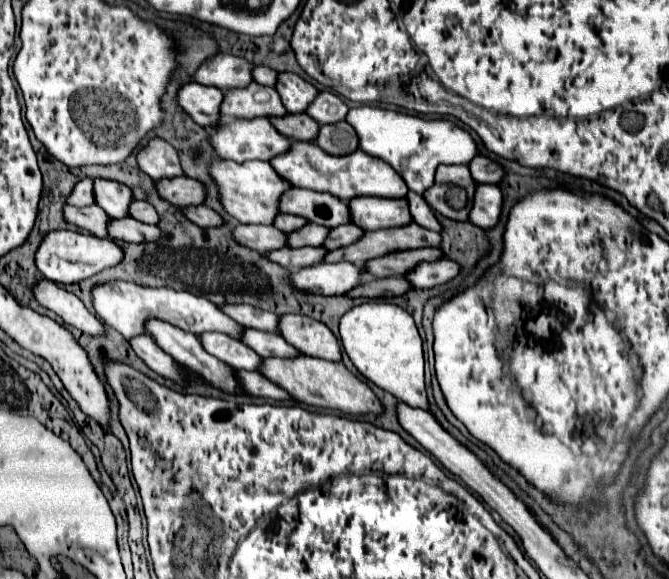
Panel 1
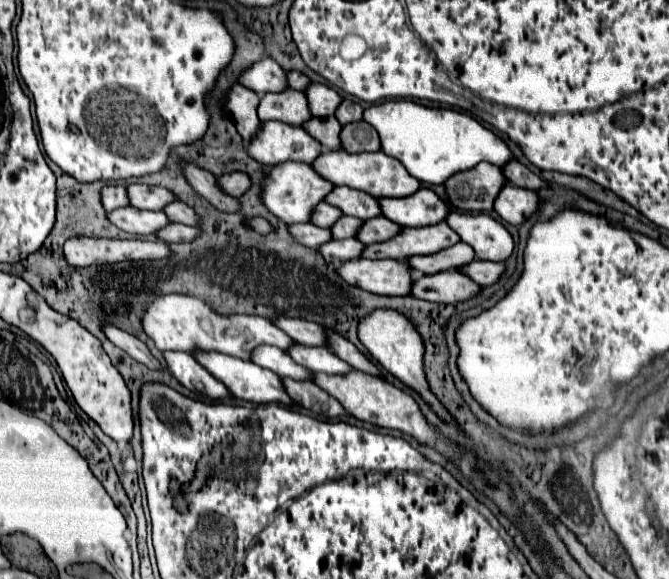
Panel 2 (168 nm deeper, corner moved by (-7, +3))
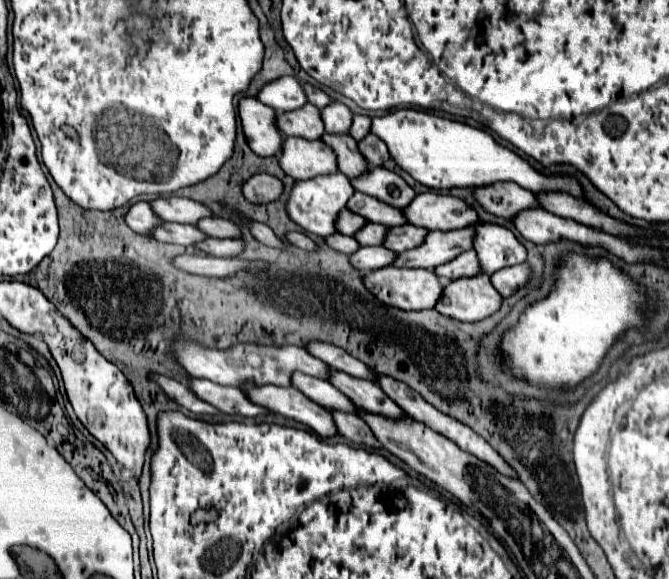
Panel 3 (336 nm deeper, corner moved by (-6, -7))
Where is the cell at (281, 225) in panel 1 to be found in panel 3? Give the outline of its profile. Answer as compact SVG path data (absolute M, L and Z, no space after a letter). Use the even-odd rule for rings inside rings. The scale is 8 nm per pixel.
M344 209L342 213L338 213L338 231L342 235L354 235L354 231L358 231L360 227L364 227L366 219L362 219L360 215Z

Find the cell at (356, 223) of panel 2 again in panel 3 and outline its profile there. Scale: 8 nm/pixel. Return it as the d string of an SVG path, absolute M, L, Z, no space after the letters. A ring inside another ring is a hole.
M366 223L366 227L362 227L362 231L356 231L354 233L354 239L358 241L360 247L366 247L366 245L382 245L384 233L386 233L386 227L378 225L378 223Z

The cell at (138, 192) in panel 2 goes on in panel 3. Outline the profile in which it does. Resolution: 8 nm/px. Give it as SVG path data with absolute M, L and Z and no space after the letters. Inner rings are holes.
M158 197L150 201L150 207L154 207L156 215L162 215L162 221L176 221L176 223L198 223L198 219L212 215L210 209L204 205L184 199L184 197Z

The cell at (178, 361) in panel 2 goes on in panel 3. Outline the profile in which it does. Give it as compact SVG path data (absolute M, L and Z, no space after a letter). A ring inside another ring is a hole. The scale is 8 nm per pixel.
M190 379L190 389L194 389L194 393L198 397L202 397L202 401L210 403L212 407L216 407L222 413L228 415L244 415L244 417L256 417L260 413L266 413L266 409L250 403L246 399L246 395L238 389L238 387L222 387L216 383L210 383L206 379Z

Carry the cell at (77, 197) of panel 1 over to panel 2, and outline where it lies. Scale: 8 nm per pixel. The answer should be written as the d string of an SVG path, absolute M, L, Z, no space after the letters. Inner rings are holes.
M111 185L103 189L103 207L107 211L119 209L119 207L129 207L129 197L127 197L127 189L123 185Z

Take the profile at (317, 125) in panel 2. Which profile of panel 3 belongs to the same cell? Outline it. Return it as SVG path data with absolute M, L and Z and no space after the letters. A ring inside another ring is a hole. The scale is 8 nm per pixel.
M324 133L320 137L326 145L330 145L330 149L336 153L336 159L338 159L338 169L346 175L346 177L358 177L362 175L368 165L364 161L364 157L360 155L358 147L356 147L356 141L346 133L346 135L330 135L330 133Z

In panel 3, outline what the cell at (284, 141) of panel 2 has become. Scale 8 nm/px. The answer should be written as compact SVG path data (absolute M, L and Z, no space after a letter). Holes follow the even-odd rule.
M286 137L282 141L278 163L284 173L296 181L338 171L334 151L330 151L320 139L308 141L302 137Z

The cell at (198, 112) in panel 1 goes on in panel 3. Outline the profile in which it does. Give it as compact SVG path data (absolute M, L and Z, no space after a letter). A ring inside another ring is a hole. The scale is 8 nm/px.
M254 97L240 99L240 121L250 149L256 155L276 155L282 145L282 137L274 127L276 111L266 107Z

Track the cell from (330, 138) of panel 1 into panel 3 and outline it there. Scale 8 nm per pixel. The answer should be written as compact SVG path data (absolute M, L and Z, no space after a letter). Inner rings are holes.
M368 133L366 139L358 141L358 149L362 151L362 157L370 163L370 167L376 167L376 165L382 165L390 155L388 155L388 149L384 145L382 139L378 139L376 135Z

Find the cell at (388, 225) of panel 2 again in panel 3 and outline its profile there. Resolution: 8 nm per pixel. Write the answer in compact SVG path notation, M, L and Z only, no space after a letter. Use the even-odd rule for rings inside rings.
M402 225L402 227L390 227L386 231L386 239L384 239L384 247L394 251L394 253L402 253L408 249L418 247L424 237L426 237L426 229L422 227L412 227L412 225Z

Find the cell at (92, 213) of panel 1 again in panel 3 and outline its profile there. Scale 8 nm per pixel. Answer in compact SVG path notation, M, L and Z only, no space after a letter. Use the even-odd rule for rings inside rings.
M162 223L162 227L158 227L158 231L154 231L152 239L162 241L162 243L176 243L176 245L184 245L190 247L196 241L202 241L206 235L200 233L194 225L184 225L184 223Z

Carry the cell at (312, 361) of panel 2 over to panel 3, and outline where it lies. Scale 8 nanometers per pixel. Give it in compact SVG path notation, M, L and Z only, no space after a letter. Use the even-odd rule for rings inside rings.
M330 369L328 383L338 387L350 401L358 403L358 407L362 407L366 411L380 413L380 415L390 417L390 419L398 419L398 417L406 415L390 397L384 395L384 391L378 385L374 385L366 379L358 379L358 377L352 377L348 373Z

